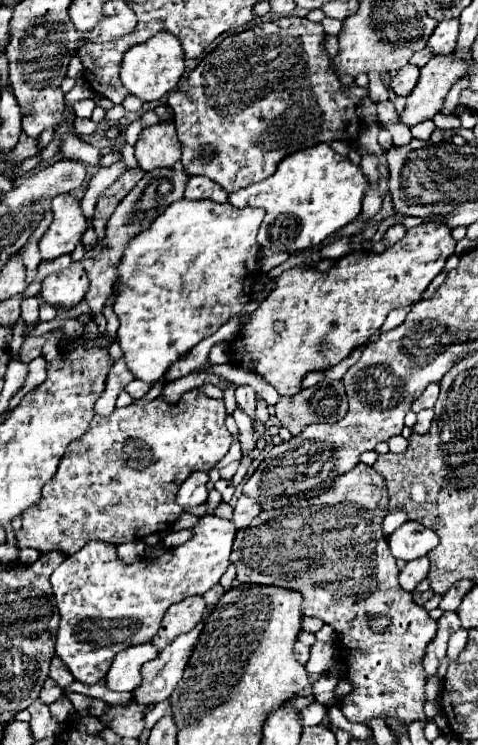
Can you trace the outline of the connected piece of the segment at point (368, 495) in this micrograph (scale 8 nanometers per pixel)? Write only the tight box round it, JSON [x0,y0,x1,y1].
[230,465,436,723]

